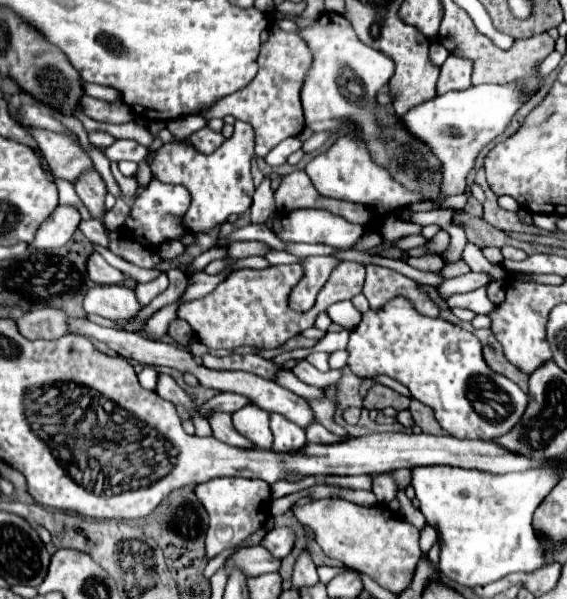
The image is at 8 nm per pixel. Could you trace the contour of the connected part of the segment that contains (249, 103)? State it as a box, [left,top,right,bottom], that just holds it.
[203,25,311,157]

